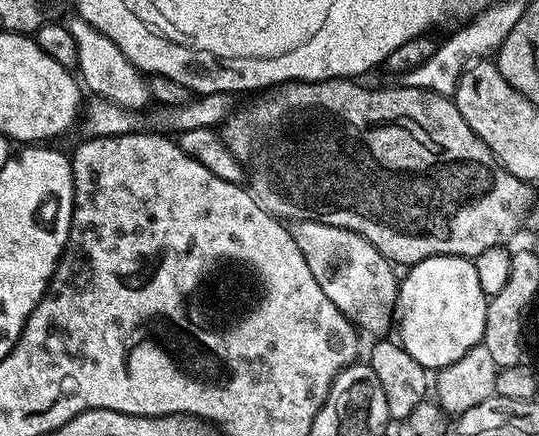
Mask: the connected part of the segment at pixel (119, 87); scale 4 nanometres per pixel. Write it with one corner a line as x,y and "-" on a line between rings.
81,18
69,21
68,27
72,38
76,38
78,54
76,72
87,93
94,92
90,94
135,110
145,109
145,104
151,103
149,83
144,79
143,73
138,71
138,67
128,58
124,58
120,46
116,46
112,42
112,38
104,38
104,34
100,34
100,30
96,30

